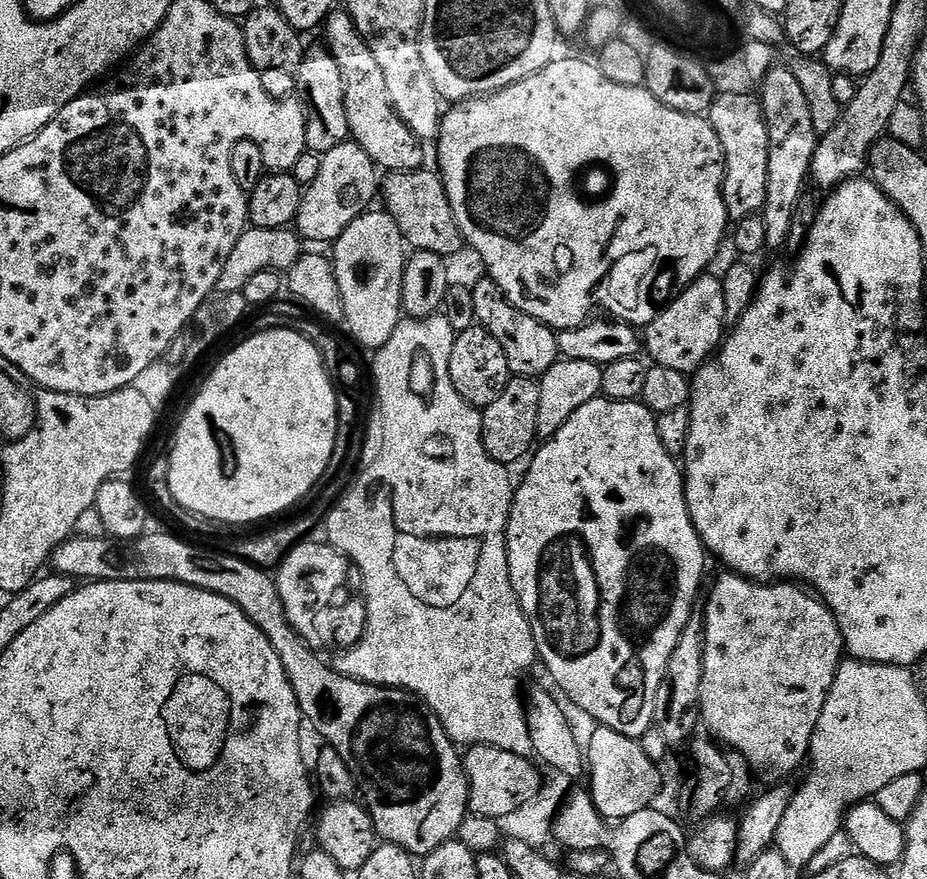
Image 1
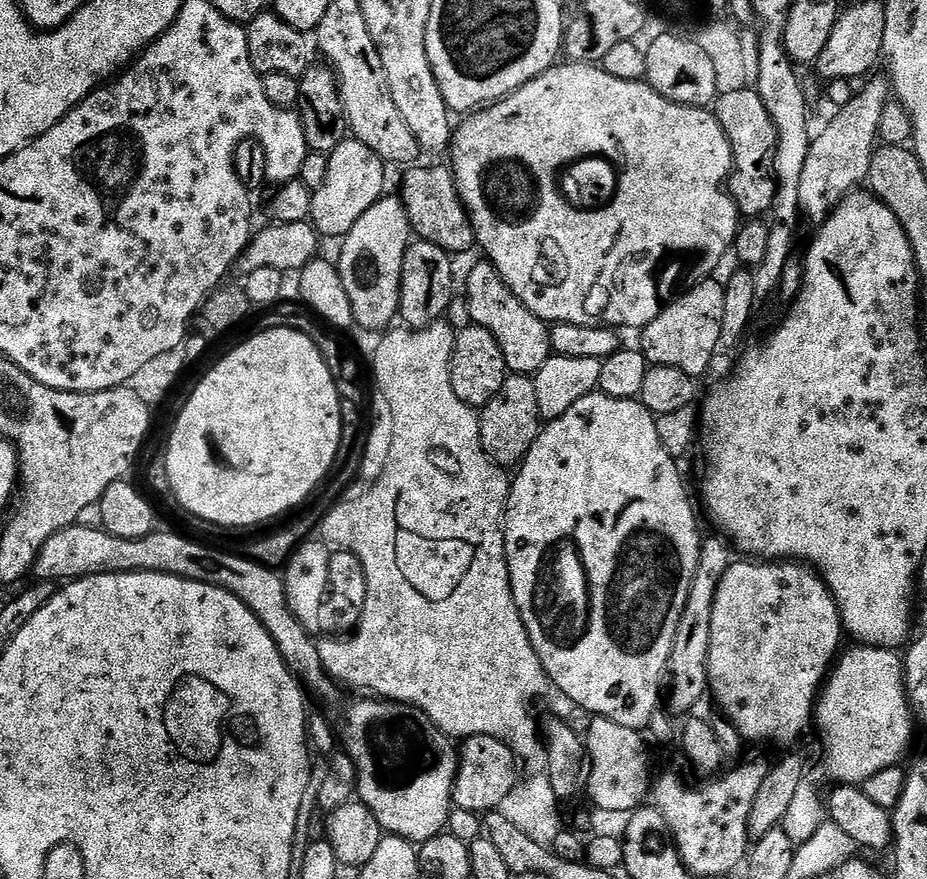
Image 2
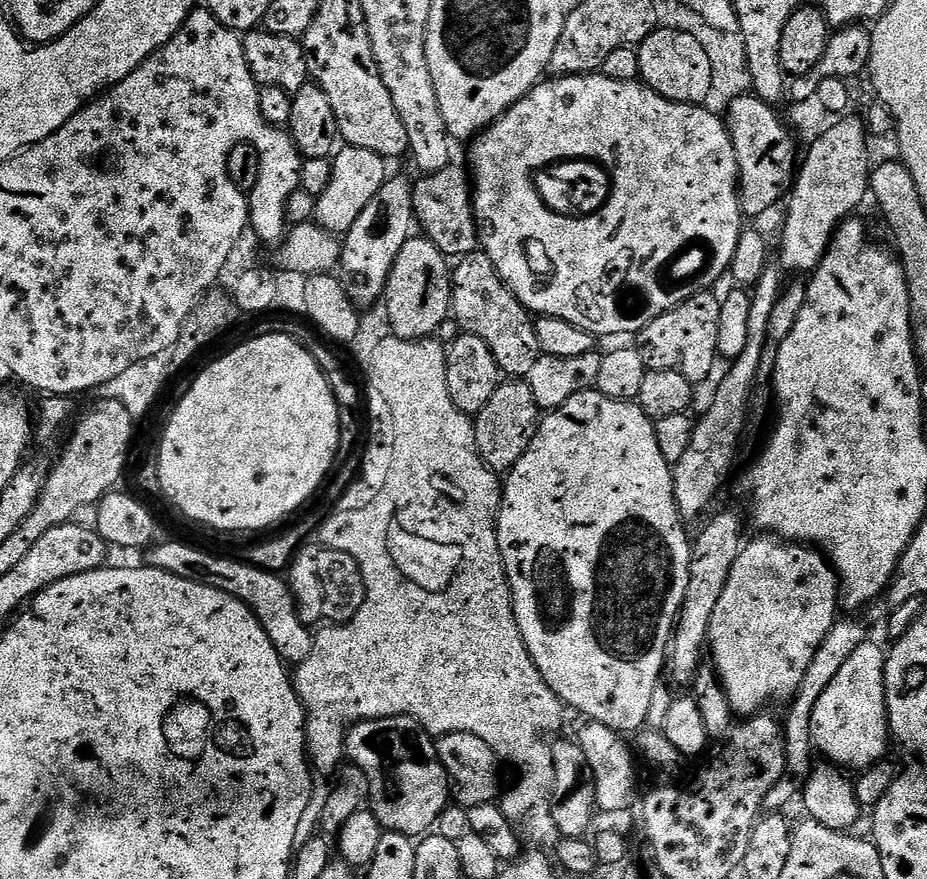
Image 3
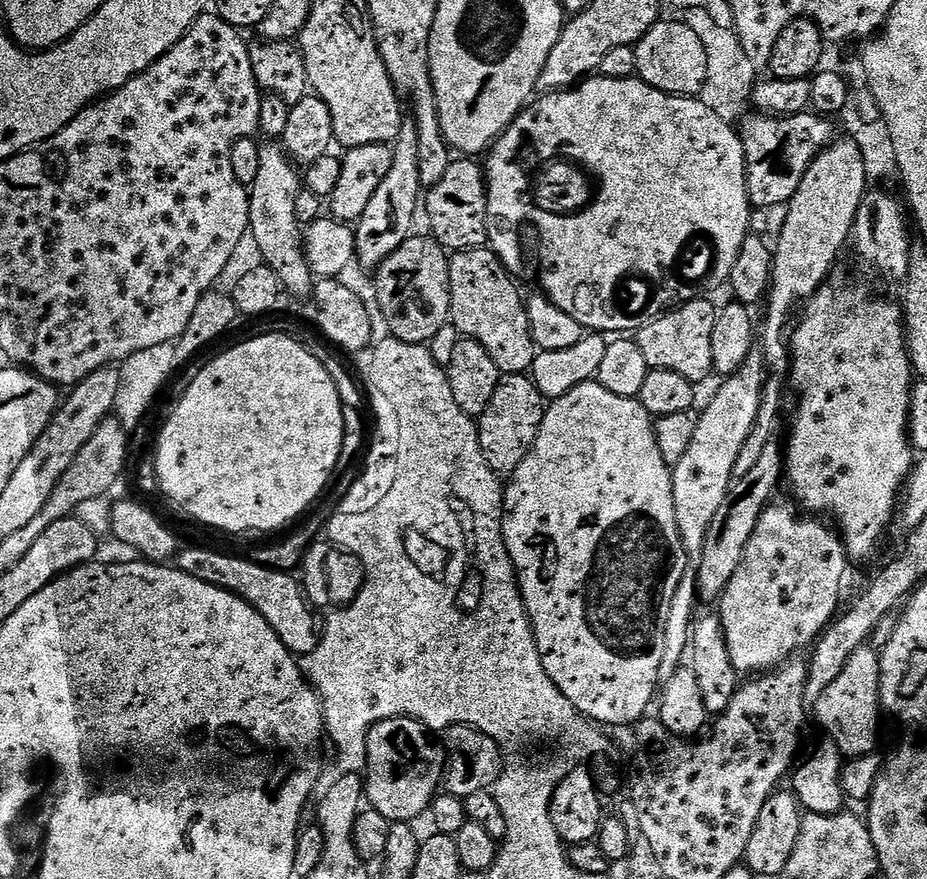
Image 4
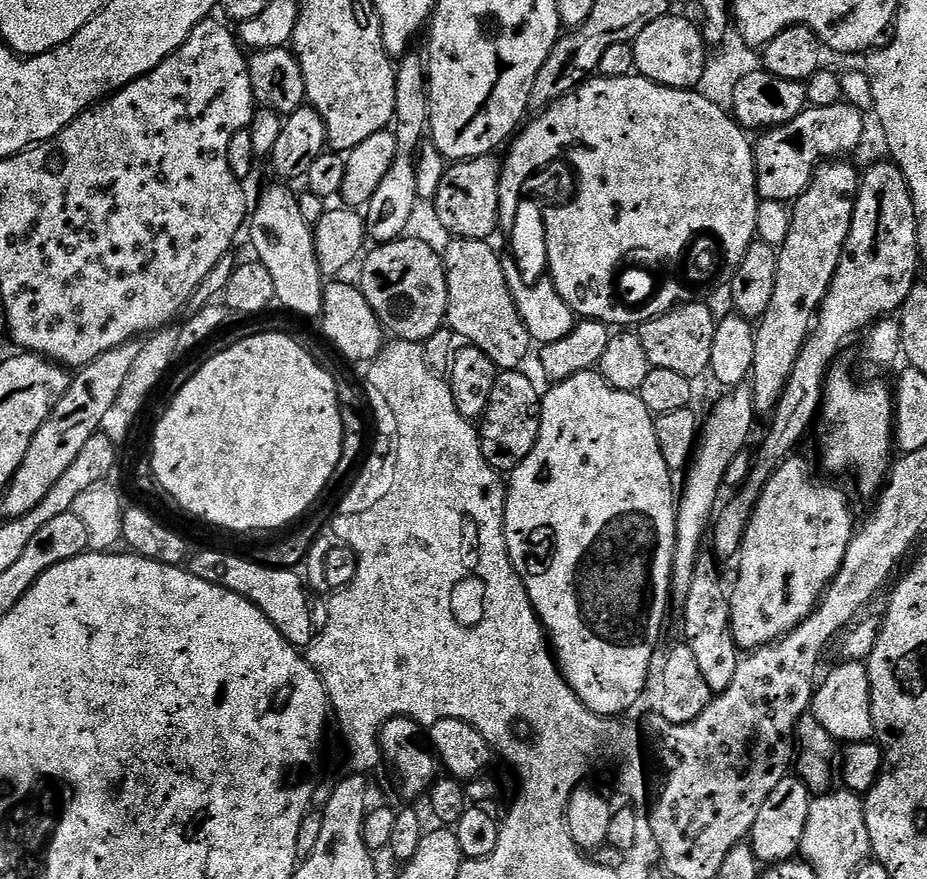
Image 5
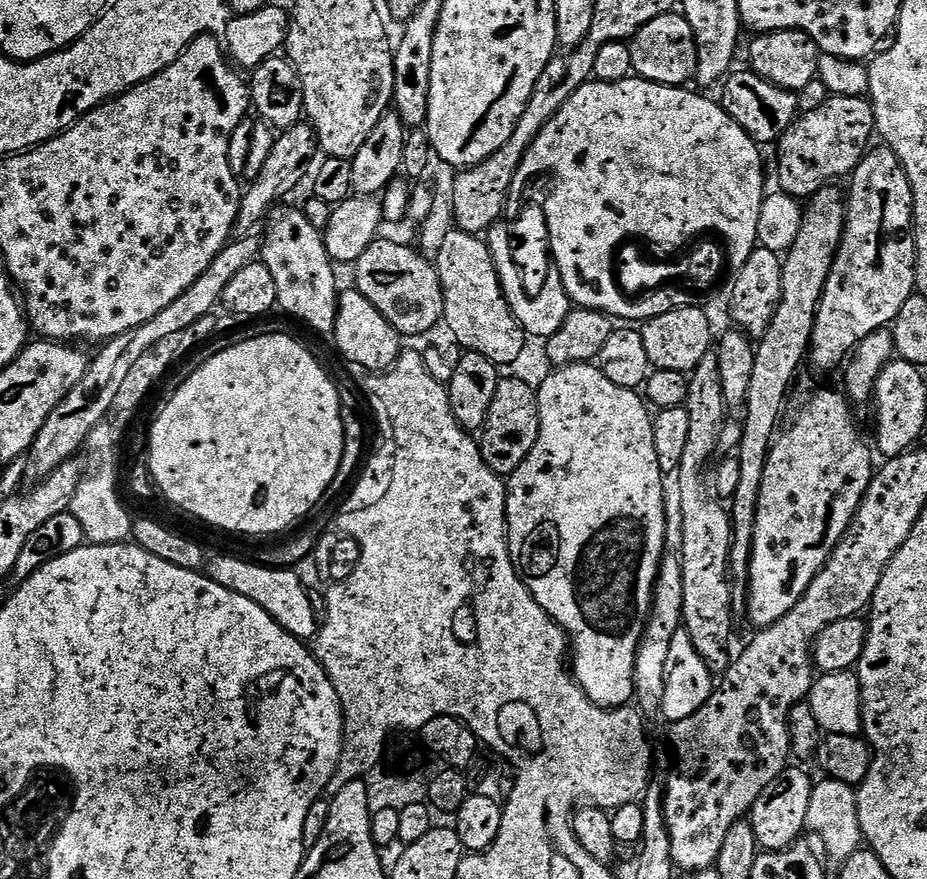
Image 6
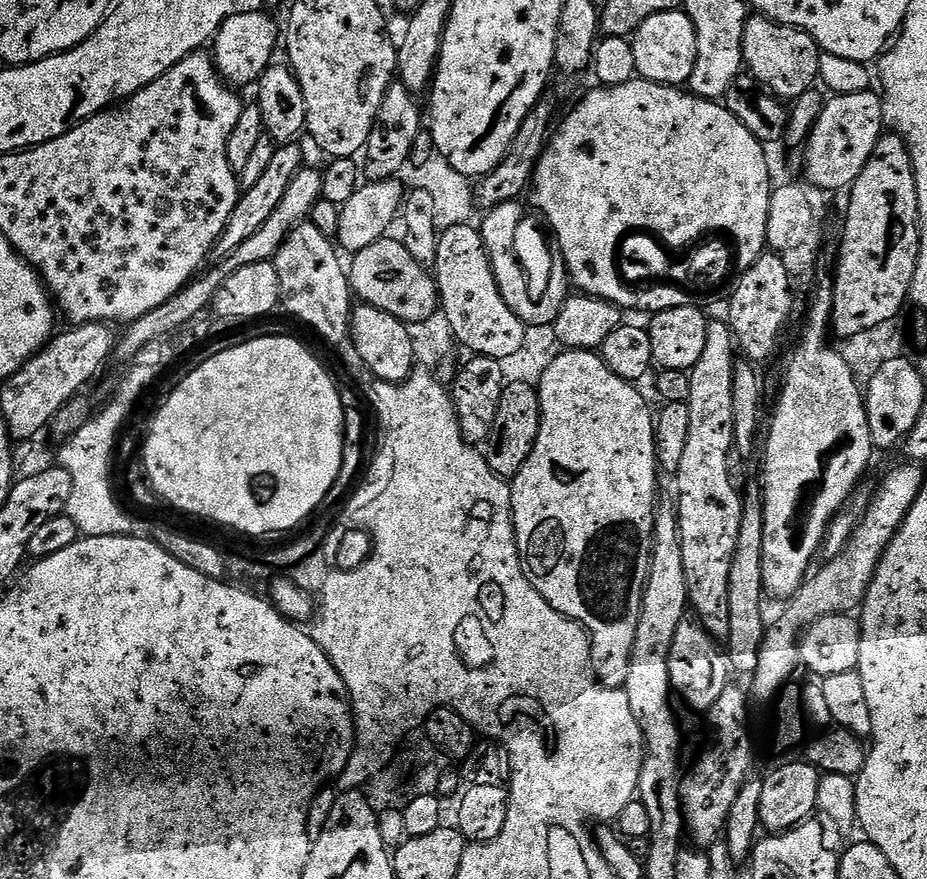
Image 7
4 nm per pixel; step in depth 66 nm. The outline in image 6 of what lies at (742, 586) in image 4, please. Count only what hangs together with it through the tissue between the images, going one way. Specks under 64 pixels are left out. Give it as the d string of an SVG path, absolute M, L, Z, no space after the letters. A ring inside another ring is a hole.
M824 388L821 390L821 392L816 392L813 394L812 397L809 398L808 401L805 402L804 405L800 408L800 413L797 414L796 417L792 420L792 425L789 426L788 429L781 431L779 435L775 437L775 439L772 442L771 448L768 452L768 457L766 458L765 462L765 472L762 474L762 484L761 489L758 492L758 502L757 502L757 516L756 521L754 522L754 534L753 534L753 550L752 550L752 557L749 560L749 572L748 572L748 579L747 579L747 585L749 587L749 593L747 596L747 611L746 616L753 620L754 623L756 623L755 627L757 629L761 628L768 628L770 625L772 625L774 622L778 622L785 616L786 614L790 614L790 610L794 610L794 606L798 606L798 602L804 595L806 594L806 590L810 590L810 582L814 582L814 578L819 574L819 572L825 568L828 564L828 560L832 556L832 551L836 549L837 546L840 545L840 540L843 538L844 535L848 533L848 527L851 526L852 520L854 517L856 517L856 511L860 509L860 503L864 501L864 495L866 494L866 490L870 486L870 482L872 481L873 475L874 475L874 463L872 464L872 456L874 457L873 449L870 447L868 449L868 444L866 441L864 441L864 436L862 433L860 433L860 428L858 425L856 425L856 416L854 413L853 405L850 403L848 397L845 395L843 391L838 390L838 392L831 392L830 389Z

